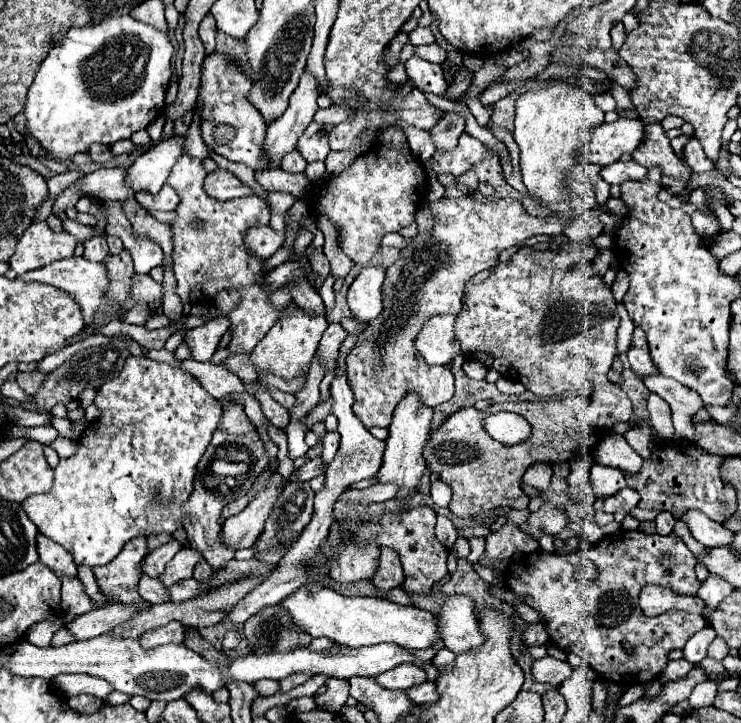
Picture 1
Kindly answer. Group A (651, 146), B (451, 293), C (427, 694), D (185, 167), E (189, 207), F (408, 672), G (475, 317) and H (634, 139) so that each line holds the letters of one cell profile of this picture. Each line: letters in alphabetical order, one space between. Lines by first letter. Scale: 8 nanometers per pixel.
A
B
C
D E
F
G
H

